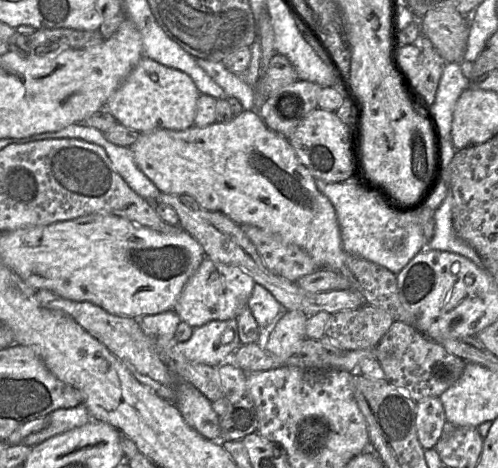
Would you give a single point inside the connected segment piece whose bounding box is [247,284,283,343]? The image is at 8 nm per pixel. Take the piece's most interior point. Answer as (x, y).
(265, 309)

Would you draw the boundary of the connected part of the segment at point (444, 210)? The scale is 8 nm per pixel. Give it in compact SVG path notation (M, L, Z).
M450 189L440 206L433 212L434 235L423 250L439 250L462 255L482 267L482 260L476 250L460 239L452 223L453 196Z

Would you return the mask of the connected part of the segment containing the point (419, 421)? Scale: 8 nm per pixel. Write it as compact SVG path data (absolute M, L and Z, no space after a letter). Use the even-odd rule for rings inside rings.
M427 397L416 402L416 430L423 449L432 449L443 435L446 416L439 397Z

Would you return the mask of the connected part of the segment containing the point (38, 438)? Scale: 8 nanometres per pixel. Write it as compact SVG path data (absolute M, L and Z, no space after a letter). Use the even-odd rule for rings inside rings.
M81 403L75 407L59 409L51 412L47 417L47 425L38 432L27 435L22 444L34 447L47 439L85 425L91 420L86 407Z

